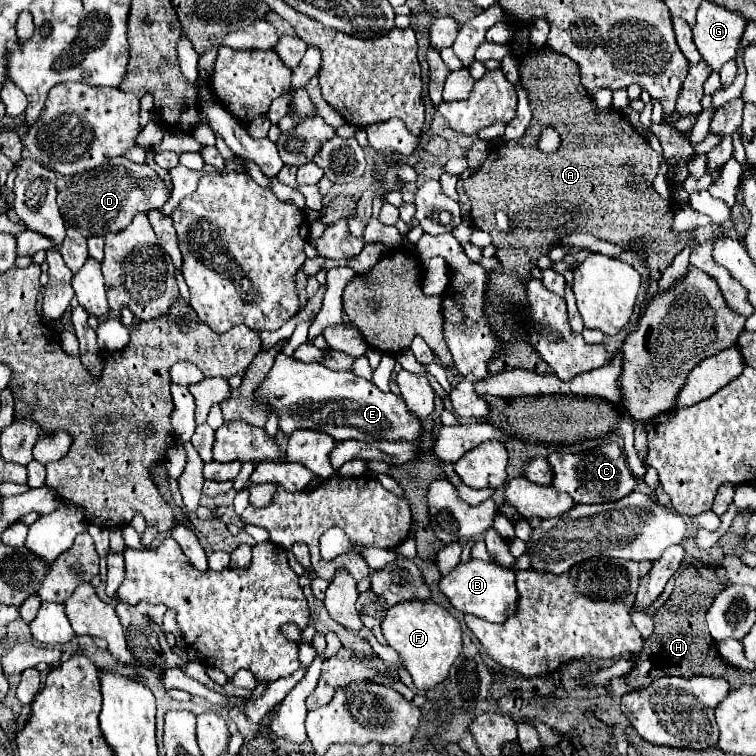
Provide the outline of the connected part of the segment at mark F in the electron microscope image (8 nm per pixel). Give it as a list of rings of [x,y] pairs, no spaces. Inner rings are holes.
[[[413,600],[413,602],[401,602],[393,608],[387,610],[387,616],[381,624],[383,628],[383,636],[387,640],[387,644],[399,654],[403,668],[411,674],[413,684],[419,690],[431,690],[435,688],[439,682],[443,682],[449,676],[449,668],[455,662],[455,658],[461,652],[461,628],[459,622],[455,620],[455,616],[451,612],[447,612],[443,606],[435,604],[433,600]]]

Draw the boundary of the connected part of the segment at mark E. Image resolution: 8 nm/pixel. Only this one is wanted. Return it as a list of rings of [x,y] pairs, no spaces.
[[[283,352],[275,356],[271,372],[255,390],[255,402],[265,404],[279,414],[279,430],[291,436],[299,428],[321,430],[335,440],[413,440],[421,430],[421,420],[413,416],[403,398],[391,392],[381,392],[373,382],[355,376],[353,372],[335,372],[319,362],[299,362]]]

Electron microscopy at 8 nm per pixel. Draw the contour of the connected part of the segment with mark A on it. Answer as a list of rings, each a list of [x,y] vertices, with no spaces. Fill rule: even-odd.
[[[549,48],[531,52],[523,58],[519,76],[533,110],[531,124],[519,140],[491,148],[481,168],[463,180],[463,190],[471,200],[471,220],[475,228],[491,234],[497,250],[495,258],[499,260],[499,268],[493,268],[487,274],[485,310],[495,338],[501,342],[501,352],[487,364],[487,370],[495,374],[507,366],[547,374],[551,368],[547,368],[547,364],[539,360],[539,352],[531,348],[527,330],[519,328],[523,322],[507,314],[527,308],[527,292],[523,284],[531,278],[537,260],[555,248],[567,230],[569,234],[589,232],[613,244],[627,244],[631,238],[641,238],[643,254],[659,248],[659,260],[647,260],[651,284],[645,302],[657,294],[661,274],[671,266],[673,256],[677,256],[693,234],[677,234],[671,230],[673,208],[663,208],[663,212],[651,208],[651,212],[643,212],[643,208],[639,208],[639,194],[635,194],[635,190],[627,192],[629,180],[647,176],[655,160],[647,160],[647,168],[643,168],[643,136],[621,112],[613,108],[597,112],[595,102],[579,84],[579,66],[571,58],[555,54]],[[547,126],[555,128],[561,136],[561,146],[555,154],[543,154],[537,148],[539,134]],[[627,162],[633,164],[633,170],[623,168]],[[497,210],[503,210],[509,216],[513,228],[511,234],[497,228]]]

